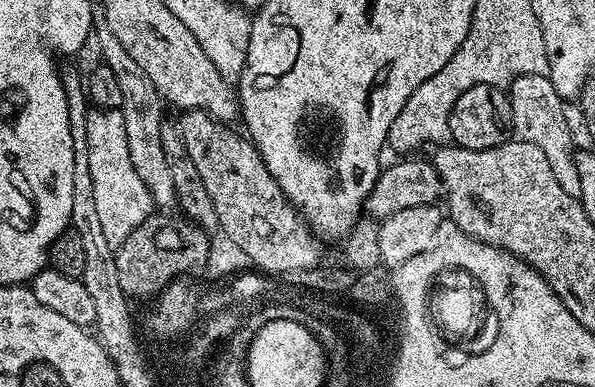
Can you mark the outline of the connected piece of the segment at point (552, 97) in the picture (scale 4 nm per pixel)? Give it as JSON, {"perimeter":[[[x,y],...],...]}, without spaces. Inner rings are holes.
{"perimeter":[[[525,74],[518,76],[509,85],[511,102],[511,123],[514,135],[520,140],[527,140],[533,146],[541,146],[545,158],[549,158],[549,166],[565,168],[575,165],[575,152],[571,148],[571,128],[567,125],[565,101],[553,90],[553,82],[546,75]],[[523,118],[527,118],[527,126],[523,126]]]}

